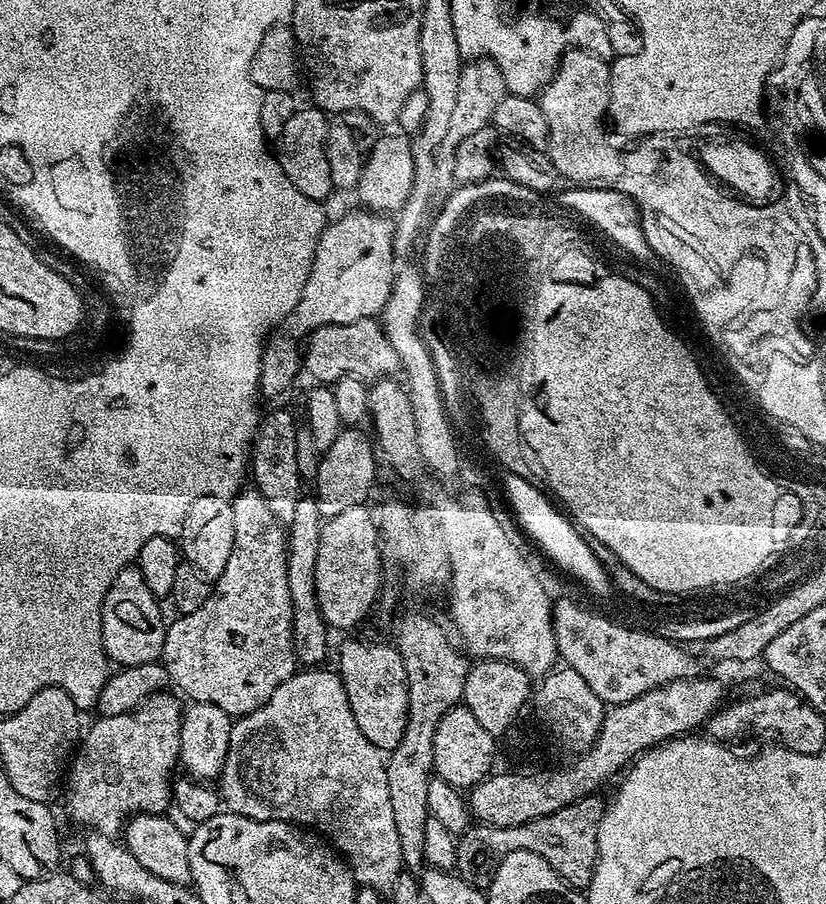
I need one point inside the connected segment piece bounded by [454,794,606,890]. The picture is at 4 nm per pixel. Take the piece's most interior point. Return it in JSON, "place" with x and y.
{"place":[566,839]}

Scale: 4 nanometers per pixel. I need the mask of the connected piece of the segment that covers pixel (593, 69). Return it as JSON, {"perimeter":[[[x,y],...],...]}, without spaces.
{"perimeter":[[[569,47],[560,59],[556,75],[539,93],[538,103],[546,114],[548,127],[548,157],[554,162],[561,177],[583,180],[605,171],[606,165],[615,166],[616,153],[608,148],[604,136],[600,136],[600,112],[604,112],[604,84],[612,77],[609,61],[601,56]]]}

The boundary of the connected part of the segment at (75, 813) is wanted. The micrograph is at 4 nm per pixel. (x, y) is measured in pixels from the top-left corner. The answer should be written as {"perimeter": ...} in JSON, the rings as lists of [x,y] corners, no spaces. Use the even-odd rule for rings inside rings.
{"perimeter":[[[167,691],[157,692],[155,696],[145,700],[144,703],[137,706],[135,712],[127,712],[126,714],[118,714],[117,716],[100,716],[92,725],[87,725],[86,731],[83,733],[82,739],[79,741],[78,747],[75,749],[74,755],[70,760],[70,767],[66,772],[66,786],[68,789],[63,789],[64,808],[68,811],[68,816],[76,824],[81,824],[82,827],[88,828],[89,833],[97,832],[102,836],[116,838],[124,831],[125,824],[134,816],[138,816],[144,812],[152,812],[155,814],[167,813],[170,805],[173,803],[173,783],[174,775],[172,771],[178,768],[180,758],[180,721],[182,719],[182,704],[175,700],[175,695],[168,696]]]}

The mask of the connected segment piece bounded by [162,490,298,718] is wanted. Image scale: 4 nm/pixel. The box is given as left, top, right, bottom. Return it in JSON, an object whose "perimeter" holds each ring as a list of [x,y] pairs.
{"perimeter":[[[241,490],[231,497],[231,502],[234,510],[234,550],[230,550],[230,562],[226,562],[226,570],[222,570],[222,574],[215,580],[214,591],[206,598],[206,602],[202,602],[202,606],[198,606],[198,610],[194,610],[194,614],[177,615],[176,621],[173,624],[171,621],[167,625],[162,663],[164,669],[168,671],[169,681],[174,685],[174,688],[176,684],[177,690],[175,689],[175,691],[177,693],[185,692],[189,696],[187,699],[193,704],[213,704],[218,706],[218,710],[226,710],[228,716],[239,718],[262,707],[270,698],[270,694],[274,694],[274,690],[278,690],[278,686],[282,682],[286,682],[286,678],[290,678],[292,673],[297,671],[298,661],[292,645],[290,586],[286,586],[286,554],[288,549],[286,547],[285,525],[280,524],[278,518],[274,518],[274,514],[270,514],[260,492]]]}

